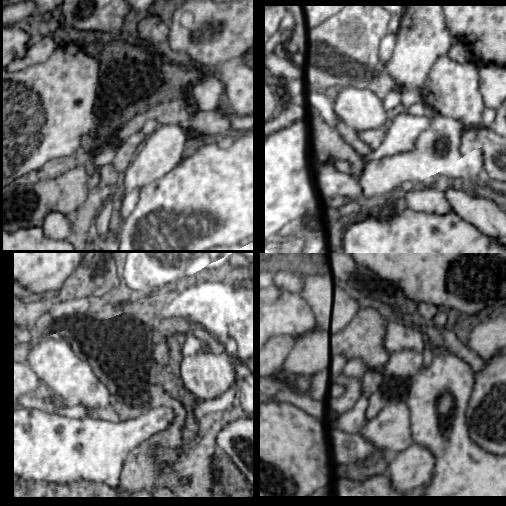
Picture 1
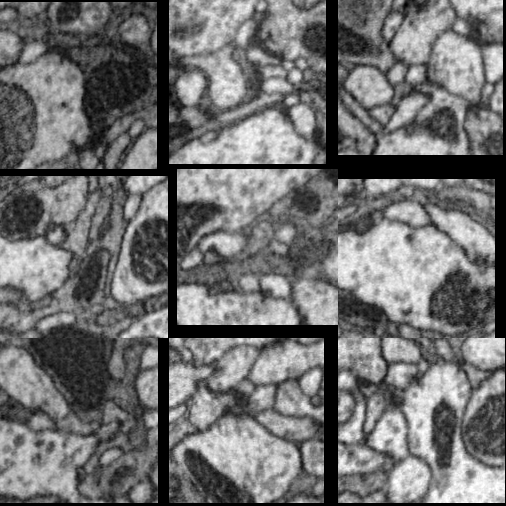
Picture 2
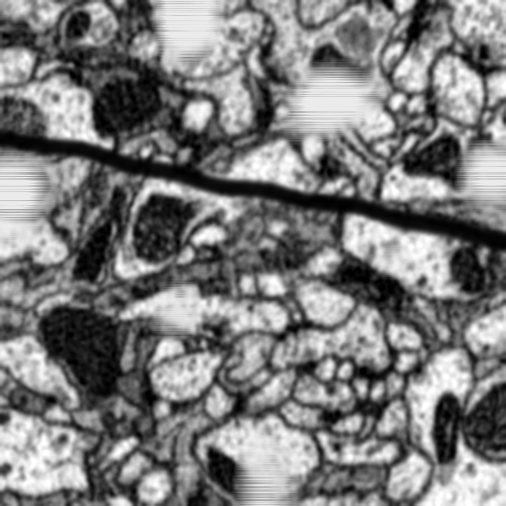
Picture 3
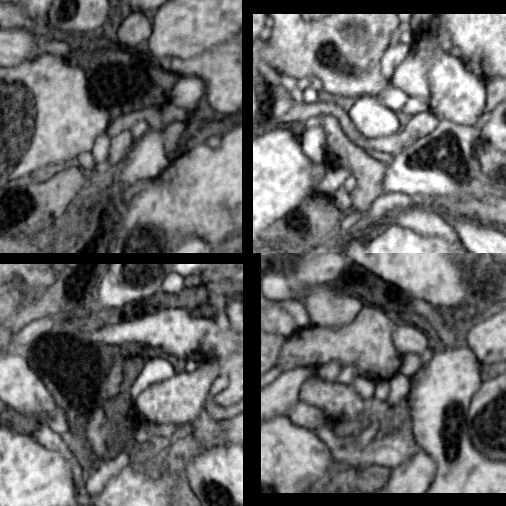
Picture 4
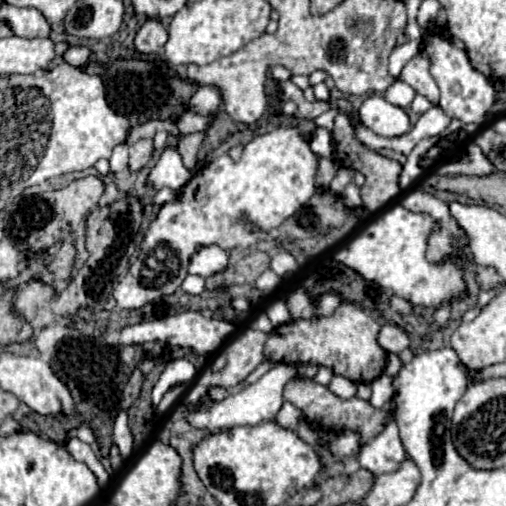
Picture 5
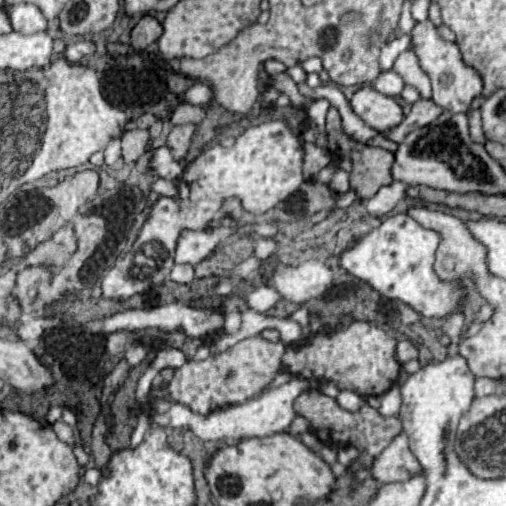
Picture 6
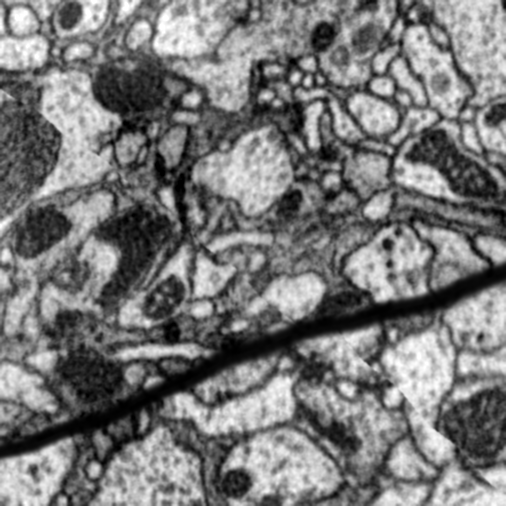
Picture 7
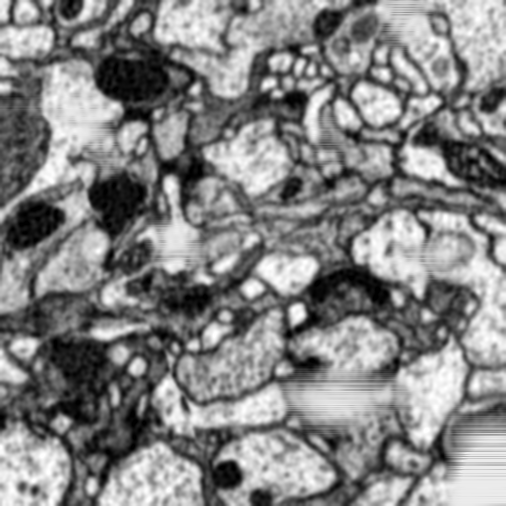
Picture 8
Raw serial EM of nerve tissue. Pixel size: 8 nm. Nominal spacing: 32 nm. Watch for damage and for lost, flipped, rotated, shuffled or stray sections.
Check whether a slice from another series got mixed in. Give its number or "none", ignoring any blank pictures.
none

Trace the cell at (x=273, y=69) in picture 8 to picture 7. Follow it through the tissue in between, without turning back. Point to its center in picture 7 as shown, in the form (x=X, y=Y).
(x=270, y=70)

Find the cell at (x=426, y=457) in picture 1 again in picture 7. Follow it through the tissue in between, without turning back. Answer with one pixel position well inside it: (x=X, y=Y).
(x=397, y=499)

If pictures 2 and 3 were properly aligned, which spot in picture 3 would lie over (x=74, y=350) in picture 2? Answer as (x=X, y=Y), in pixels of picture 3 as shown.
(x=87, y=340)

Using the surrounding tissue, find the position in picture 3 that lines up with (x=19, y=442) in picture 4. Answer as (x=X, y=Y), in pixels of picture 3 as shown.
(x=31, y=420)

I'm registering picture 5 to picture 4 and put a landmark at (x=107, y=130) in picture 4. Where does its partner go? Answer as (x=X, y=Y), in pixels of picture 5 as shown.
(x=125, y=138)

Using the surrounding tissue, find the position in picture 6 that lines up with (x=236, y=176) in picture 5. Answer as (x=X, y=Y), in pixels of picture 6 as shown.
(x=227, y=165)

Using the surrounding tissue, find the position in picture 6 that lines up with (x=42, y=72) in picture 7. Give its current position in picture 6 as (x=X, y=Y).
(x=48, y=71)

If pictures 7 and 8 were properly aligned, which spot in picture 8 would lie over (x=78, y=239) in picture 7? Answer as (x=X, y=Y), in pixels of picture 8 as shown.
(x=68, y=230)

